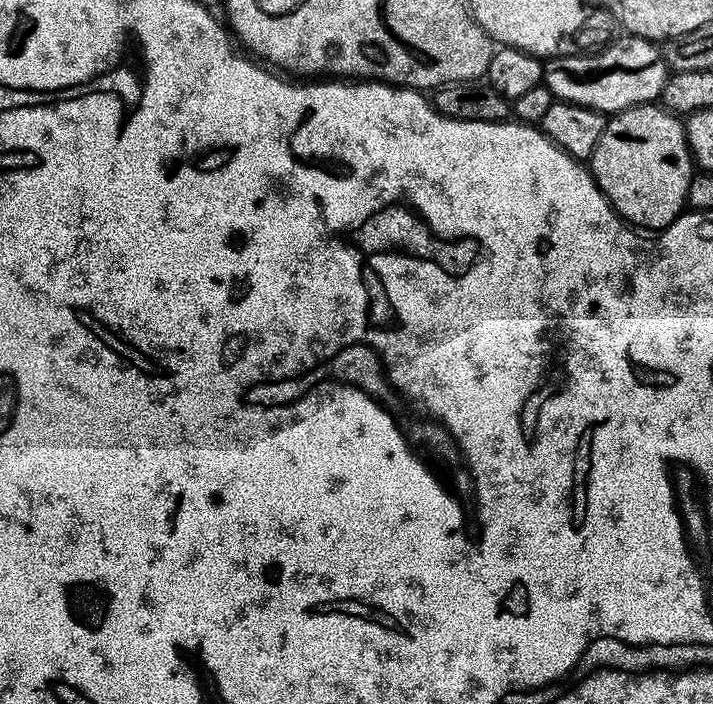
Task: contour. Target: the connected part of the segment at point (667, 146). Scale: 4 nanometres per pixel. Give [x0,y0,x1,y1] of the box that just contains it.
[590,102,694,229]

